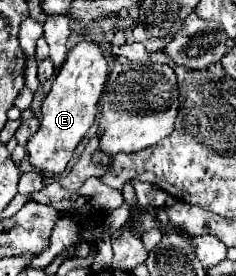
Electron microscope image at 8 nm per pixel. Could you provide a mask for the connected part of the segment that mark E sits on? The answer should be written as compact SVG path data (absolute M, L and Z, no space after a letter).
M76 43L58 71L48 97L42 103L40 129L30 137L26 151L30 163L44 173L64 173L76 145L92 127L98 113L98 99L108 77L108 61L98 43Z

